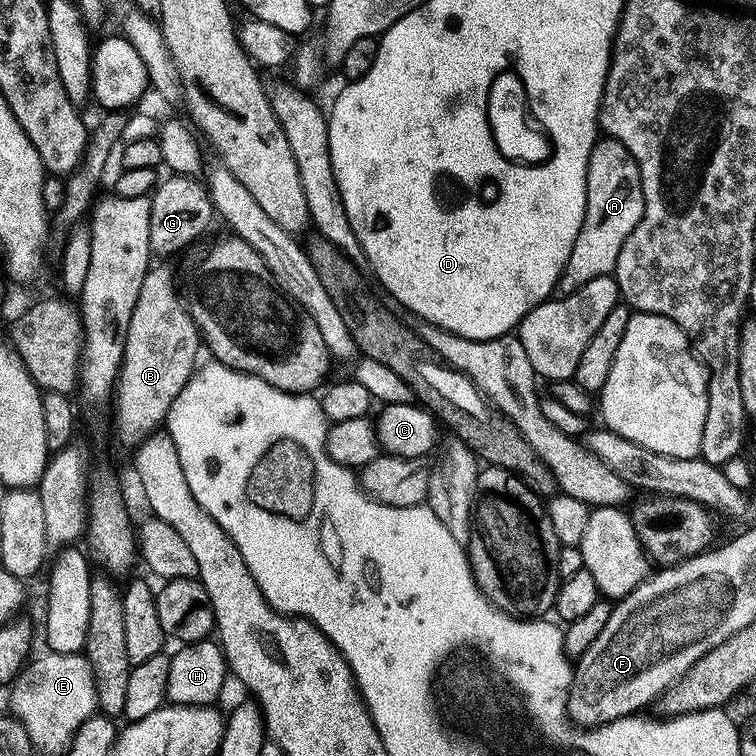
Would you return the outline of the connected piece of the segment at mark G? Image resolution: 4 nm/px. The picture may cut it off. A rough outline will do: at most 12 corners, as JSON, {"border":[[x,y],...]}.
{"border":[[175,174],[150,199],[157,257],[188,248],[214,219],[207,187]]}

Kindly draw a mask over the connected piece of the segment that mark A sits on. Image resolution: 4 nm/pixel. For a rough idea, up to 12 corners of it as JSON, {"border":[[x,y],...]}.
{"border":[[597,139],[555,295],[613,275],[643,213],[638,162]]}

